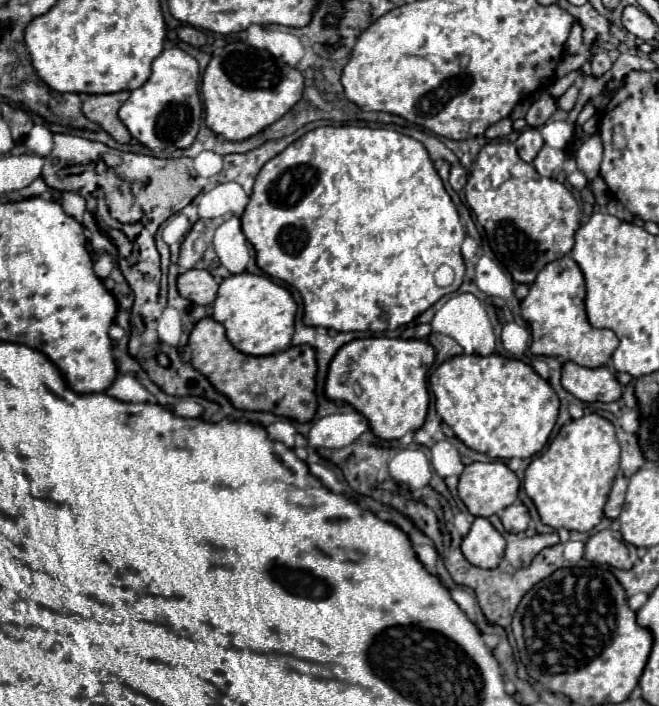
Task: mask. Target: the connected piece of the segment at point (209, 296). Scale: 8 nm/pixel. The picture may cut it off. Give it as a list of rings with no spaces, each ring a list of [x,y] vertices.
[[[188,270],[178,276],[178,292],[194,304],[208,306],[216,300],[218,284],[208,270]]]

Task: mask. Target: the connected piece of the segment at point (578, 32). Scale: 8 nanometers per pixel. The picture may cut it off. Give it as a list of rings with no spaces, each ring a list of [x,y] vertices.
[[[575,20],[565,45],[565,52],[575,55],[580,52],[580,48],[582,48],[582,24],[580,24],[580,20]]]

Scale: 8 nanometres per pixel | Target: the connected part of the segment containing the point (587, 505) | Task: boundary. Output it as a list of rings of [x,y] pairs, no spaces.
[[[584,414],[582,418],[566,422],[558,436],[552,440],[546,452],[542,452],[528,468],[524,478],[524,490],[536,504],[536,510],[544,524],[552,526],[554,530],[566,528],[566,530],[578,530],[588,532],[592,530],[602,518],[604,518],[604,504],[608,500],[610,488],[614,478],[620,472],[620,444],[616,440],[616,432],[610,420],[598,416],[598,414]]]

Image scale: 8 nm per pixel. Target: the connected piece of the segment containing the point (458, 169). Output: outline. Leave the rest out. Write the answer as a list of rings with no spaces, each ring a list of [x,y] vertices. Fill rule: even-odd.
[[[452,166],[450,170],[450,186],[460,192],[466,186],[466,170],[462,166]]]

